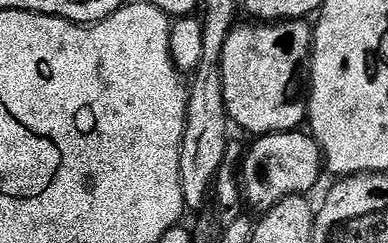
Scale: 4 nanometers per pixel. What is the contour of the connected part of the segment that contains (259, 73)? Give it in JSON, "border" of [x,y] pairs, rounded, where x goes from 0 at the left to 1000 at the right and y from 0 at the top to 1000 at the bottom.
{"border":[[[737,78],[680,86],[649,107],[660,111],[611,107],[572,202],[567,280],[588,486],[606,519],[611,506],[624,535],[642,539],[649,564],[701,556],[709,539],[760,539],[794,481],[789,325],[773,305],[781,292],[786,305],[789,263],[804,222],[807,99],[784,78]]]}

